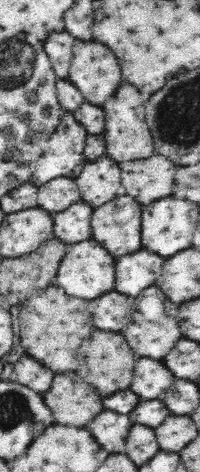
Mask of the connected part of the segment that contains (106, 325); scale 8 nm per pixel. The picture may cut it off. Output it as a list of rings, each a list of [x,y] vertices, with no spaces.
[[[109,292],[95,300],[91,300],[91,316],[99,330],[121,332],[128,325],[128,316],[134,306],[129,302],[132,299],[120,292]]]

